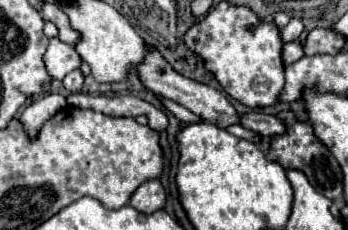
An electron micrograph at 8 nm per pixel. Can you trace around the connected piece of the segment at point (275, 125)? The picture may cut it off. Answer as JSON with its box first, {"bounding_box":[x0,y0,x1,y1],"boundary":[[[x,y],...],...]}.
{"bounding_box":[241,113,285,137],"boundary":[[[243,113],[241,115],[241,125],[263,135],[263,137],[273,137],[277,133],[285,131],[285,125],[275,117],[275,115],[267,115],[267,113]]]}

